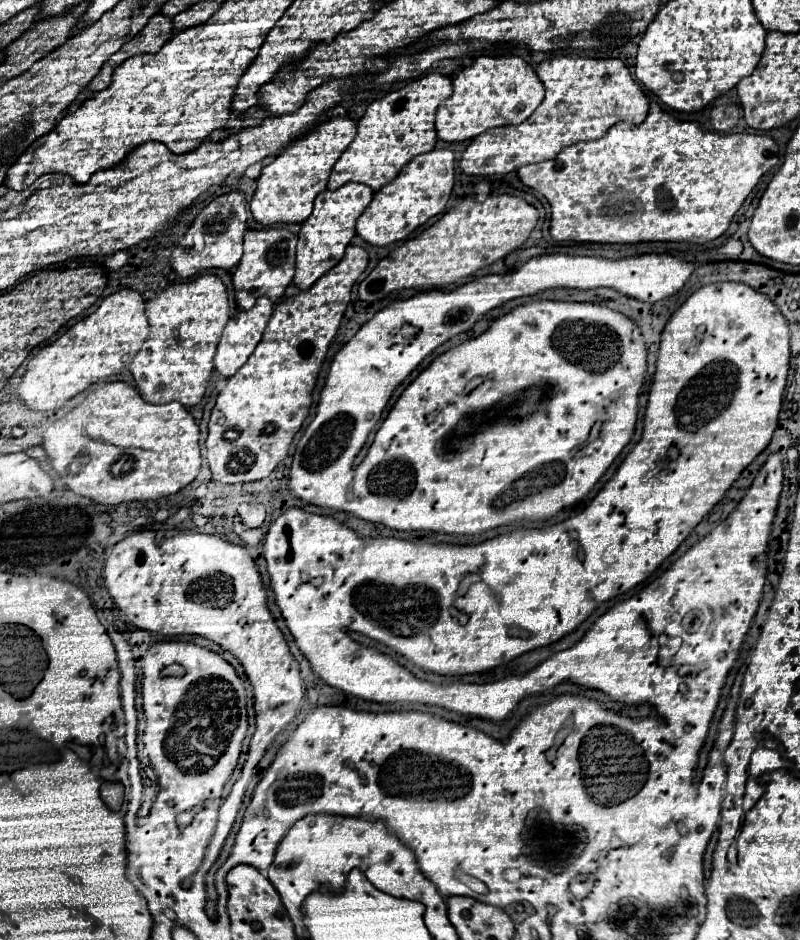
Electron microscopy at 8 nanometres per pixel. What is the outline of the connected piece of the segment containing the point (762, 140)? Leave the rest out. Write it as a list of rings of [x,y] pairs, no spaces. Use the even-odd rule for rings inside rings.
[[[653,102],[651,108],[649,108],[647,118],[639,126],[633,126],[631,122],[619,122],[613,128],[609,128],[609,132],[603,138],[599,138],[595,142],[579,142],[575,146],[563,148],[553,160],[545,160],[545,162],[537,162],[537,164],[527,164],[527,166],[519,168],[517,174],[519,174],[519,180],[525,186],[541,192],[547,198],[547,202],[551,204],[551,228],[549,228],[549,234],[557,242],[589,242],[589,244],[693,242],[693,244],[705,244],[705,242],[711,242],[711,240],[719,238],[729,228],[731,218],[743,206],[745,198],[751,194],[751,190],[755,188],[759,178],[767,170],[777,166],[777,162],[779,162],[777,154],[779,154],[779,148],[777,148],[775,140],[769,138],[769,136],[757,136],[757,134],[725,134],[723,136],[723,134],[717,134],[717,132],[701,130],[701,126],[695,124],[695,122],[675,120],[671,114],[661,110],[657,102]]]

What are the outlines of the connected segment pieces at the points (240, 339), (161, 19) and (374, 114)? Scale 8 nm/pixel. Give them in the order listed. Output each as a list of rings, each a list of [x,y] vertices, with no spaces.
[[[261,296],[251,310],[239,312],[227,322],[213,358],[213,368],[223,378],[231,378],[253,354],[255,346],[261,342],[271,312],[273,302],[267,296]]]
[[[155,14],[147,26],[143,28],[143,32],[139,36],[135,36],[133,40],[125,42],[123,48],[115,54],[115,66],[119,66],[121,62],[125,62],[129,56],[135,54],[155,54],[163,48],[165,42],[169,42],[173,36],[173,18],[163,16],[163,14]]]
[[[433,72],[405,84],[401,90],[389,92],[387,96],[371,102],[365,116],[357,122],[355,140],[349,144],[349,148],[333,166],[327,188],[337,190],[347,182],[359,182],[371,186],[377,192],[385,184],[389,184],[407,162],[435,148],[437,132],[433,128],[433,118],[439,104],[445,102],[451,94],[453,94],[451,80],[447,76]]]

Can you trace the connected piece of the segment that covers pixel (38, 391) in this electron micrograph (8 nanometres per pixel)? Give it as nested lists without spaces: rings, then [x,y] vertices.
[[[125,288],[107,298],[101,306],[71,326],[55,342],[39,348],[27,364],[27,372],[17,388],[17,400],[31,410],[57,410],[93,382],[115,376],[129,368],[141,344],[149,336],[149,322],[139,292]]]

